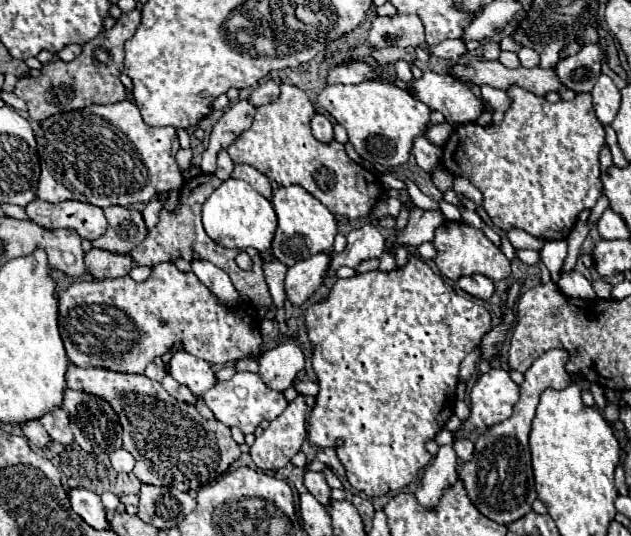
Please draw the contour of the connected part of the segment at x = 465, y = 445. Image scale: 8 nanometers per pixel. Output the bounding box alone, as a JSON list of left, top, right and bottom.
[453,438,473,460]

